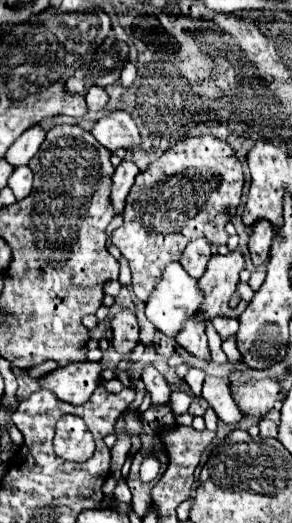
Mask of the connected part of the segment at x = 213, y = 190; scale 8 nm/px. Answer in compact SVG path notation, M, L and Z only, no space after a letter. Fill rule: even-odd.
M211 134L185 138L183 142L167 150L159 160L149 164L147 170L139 172L125 200L123 224L113 232L111 244L117 246L123 258L129 262L129 268L133 272L131 288L141 302L151 296L155 280L159 280L165 264L177 262L185 246L195 238L189 228L197 228L197 238L207 238L211 244L221 244L221 240L227 242L229 234L225 232L225 224L235 216L237 206L241 204L243 182L243 168L235 156L235 150L227 142ZM183 212L197 212L197 216L187 218ZM177 222L181 222L181 228L177 226ZM131 228L145 230L141 230L131 242ZM221 232L225 238L221 236Z

